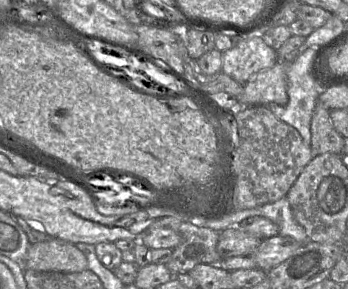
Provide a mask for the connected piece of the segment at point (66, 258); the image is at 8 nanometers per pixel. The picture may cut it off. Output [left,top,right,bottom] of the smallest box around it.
[23,238,88,273]

